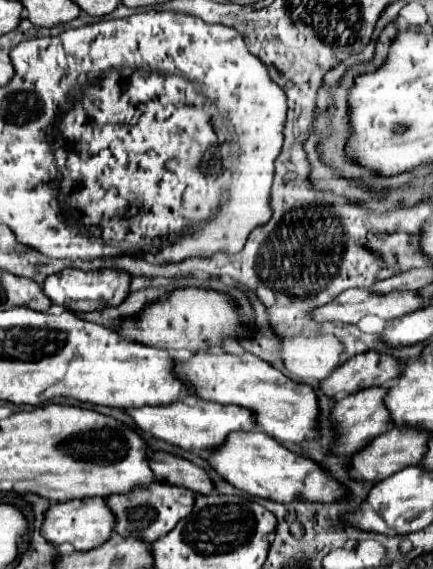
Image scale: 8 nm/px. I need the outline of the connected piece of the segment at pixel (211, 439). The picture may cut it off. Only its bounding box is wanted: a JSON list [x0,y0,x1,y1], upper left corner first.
[126,396,254,452]

